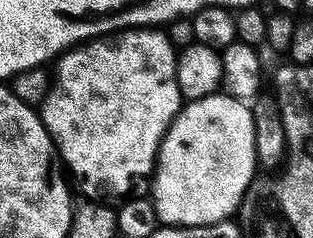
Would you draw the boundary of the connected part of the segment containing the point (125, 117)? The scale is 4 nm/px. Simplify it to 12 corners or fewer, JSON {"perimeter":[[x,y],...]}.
{"perimeter":[[124,29],[59,54],[58,160],[127,199],[181,108],[176,46]]}

